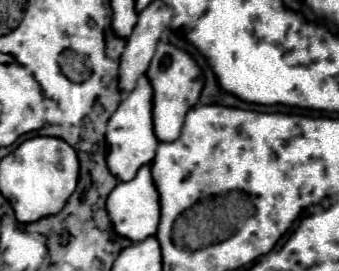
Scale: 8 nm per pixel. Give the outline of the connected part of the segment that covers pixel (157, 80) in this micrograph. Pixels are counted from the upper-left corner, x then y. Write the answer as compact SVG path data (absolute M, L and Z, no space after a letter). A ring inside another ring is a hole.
M160 42L154 54L154 60L148 68L148 78L154 88L154 132L160 142L178 140L178 132L182 130L182 120L186 112L198 102L200 92L204 88L204 76L198 62L184 50L172 46L170 42Z

